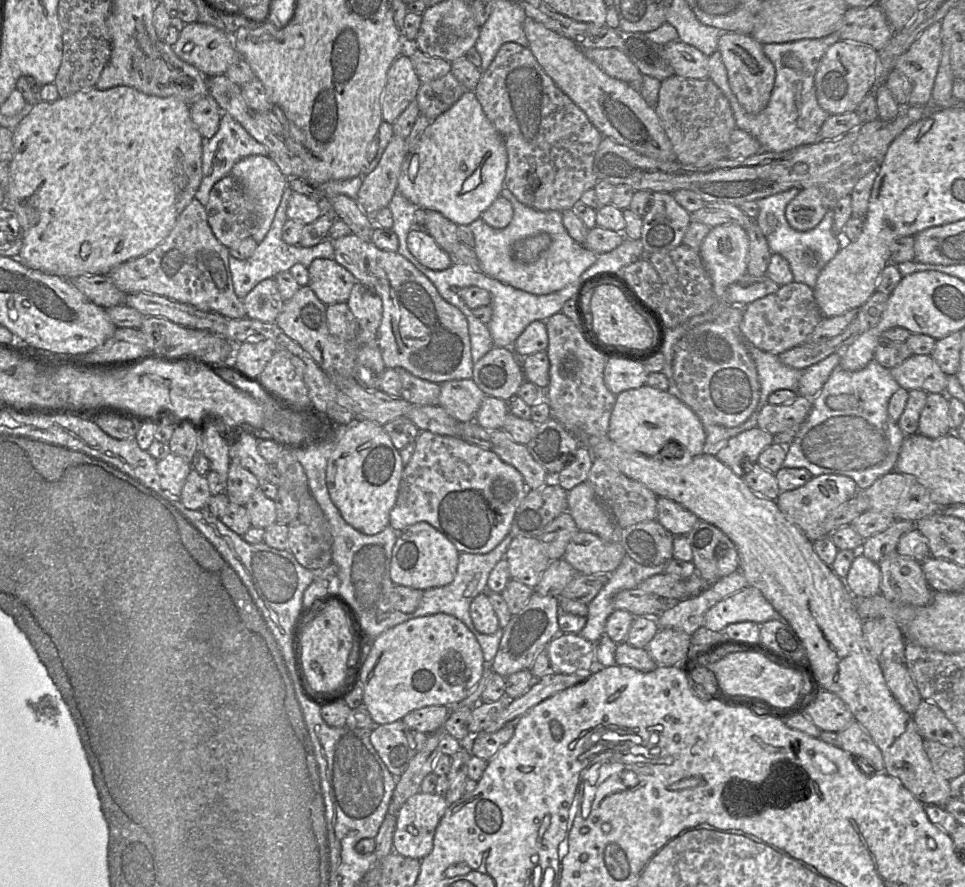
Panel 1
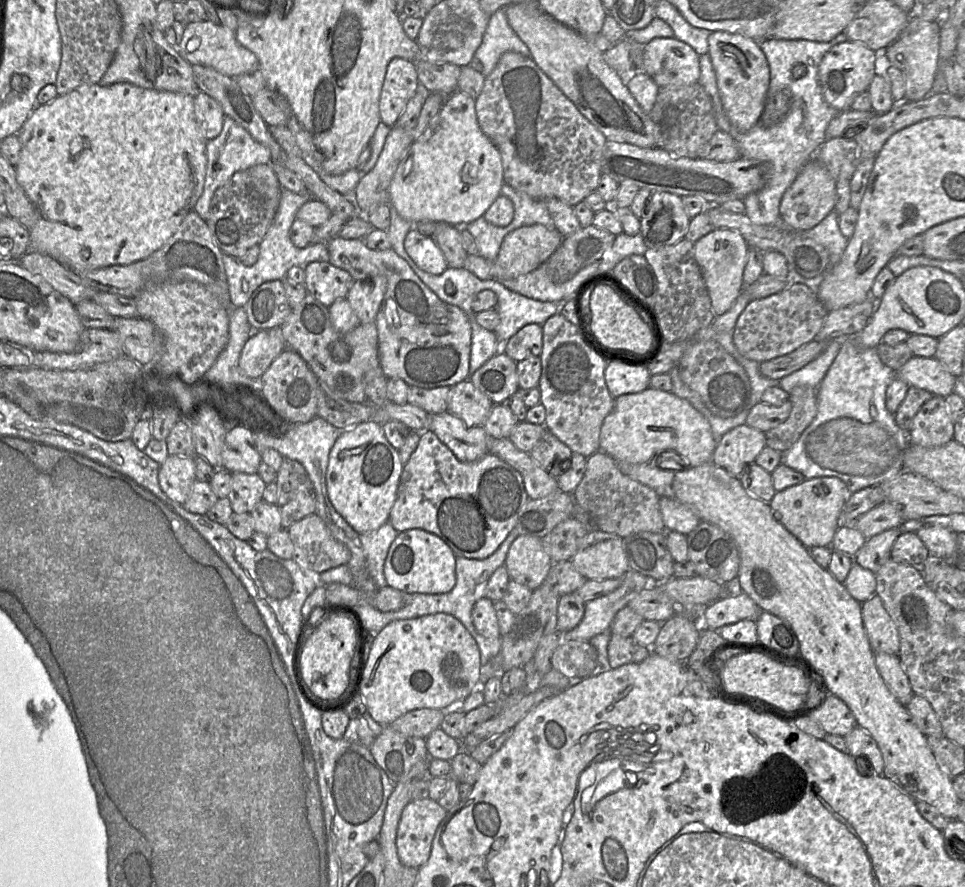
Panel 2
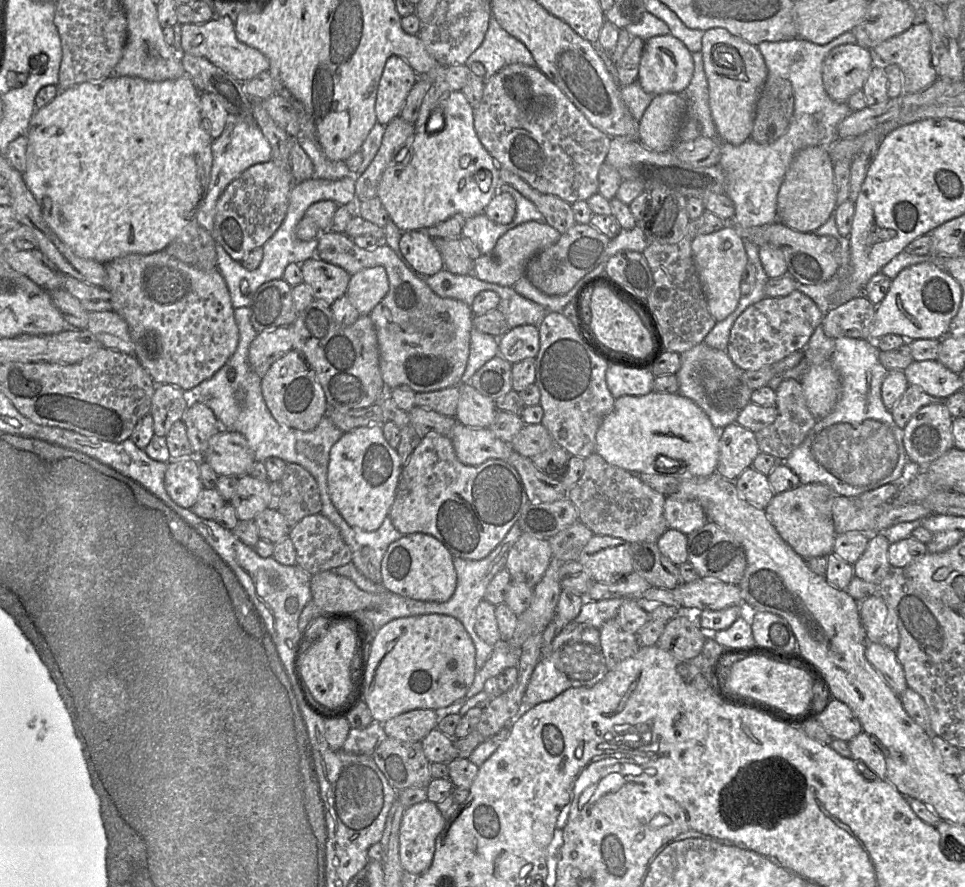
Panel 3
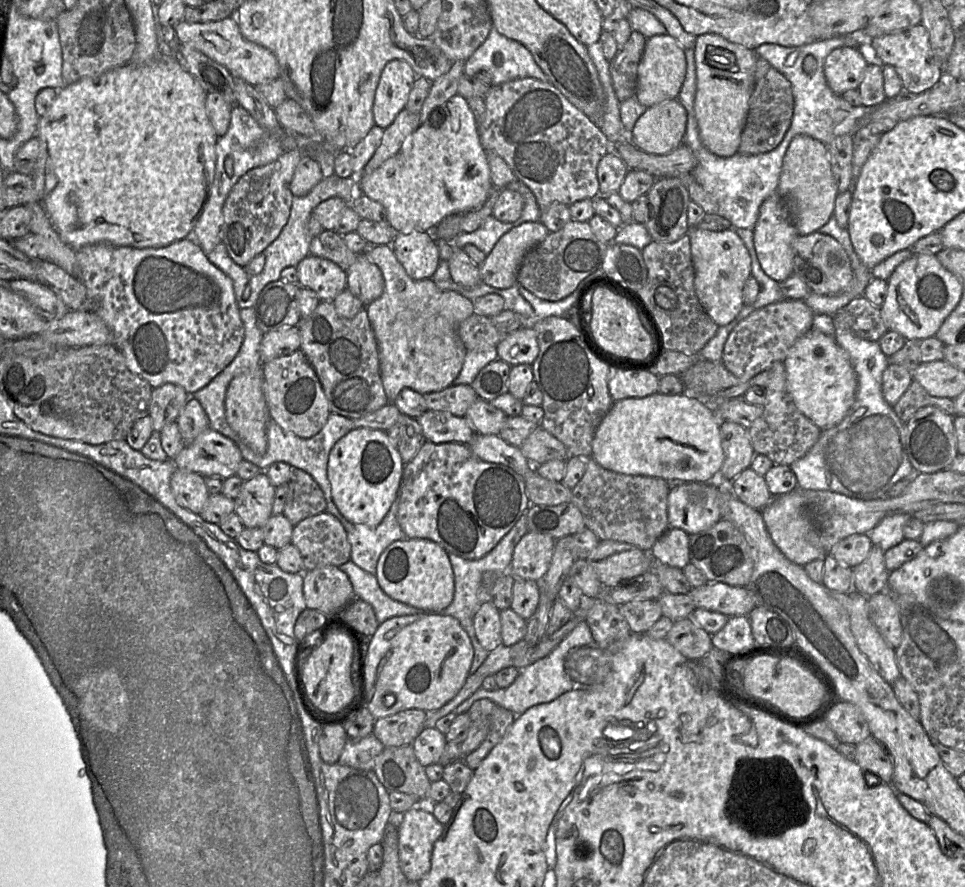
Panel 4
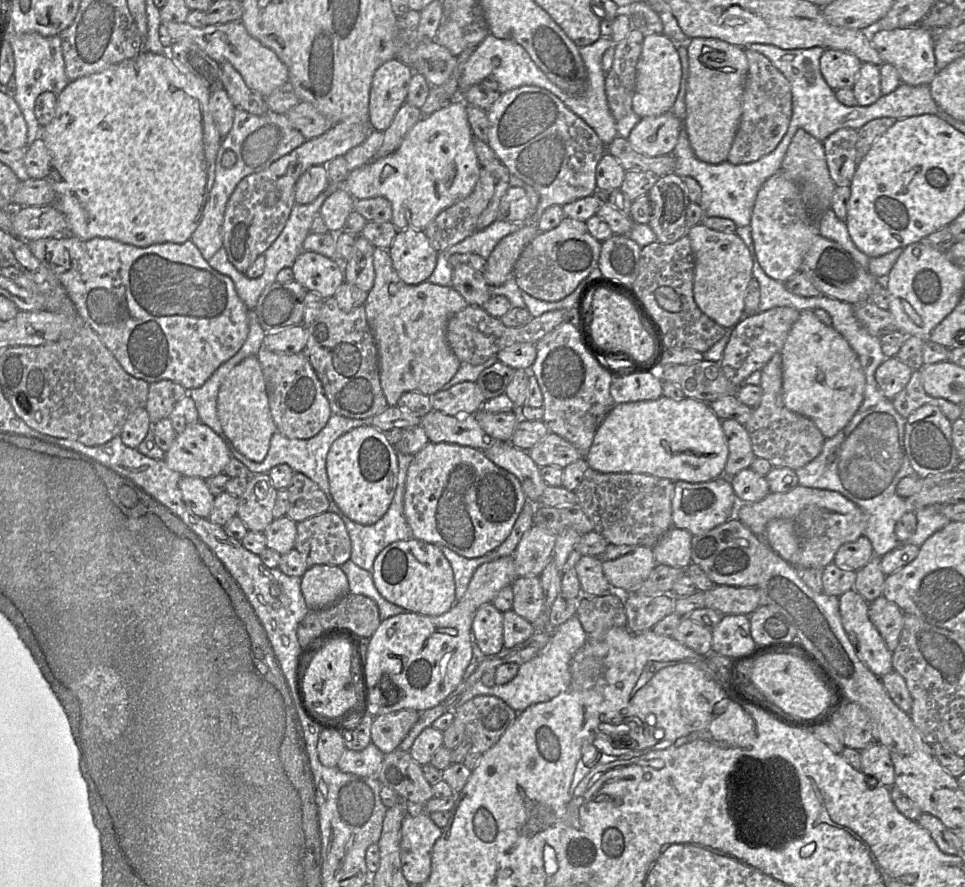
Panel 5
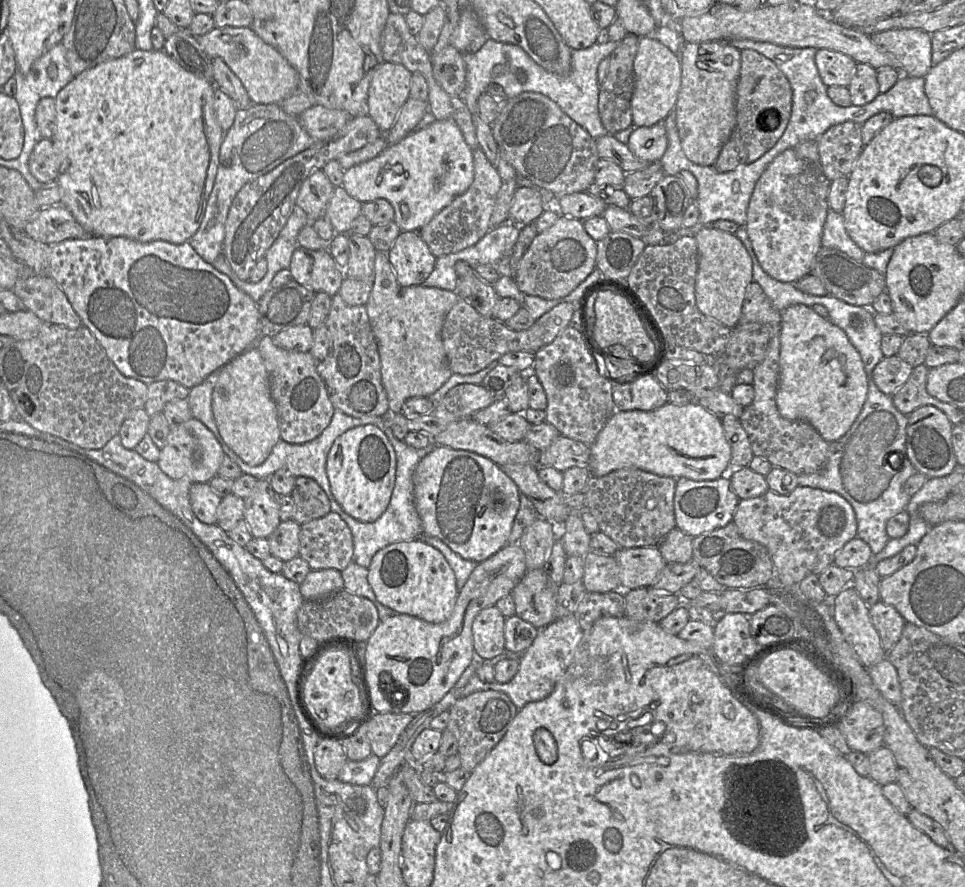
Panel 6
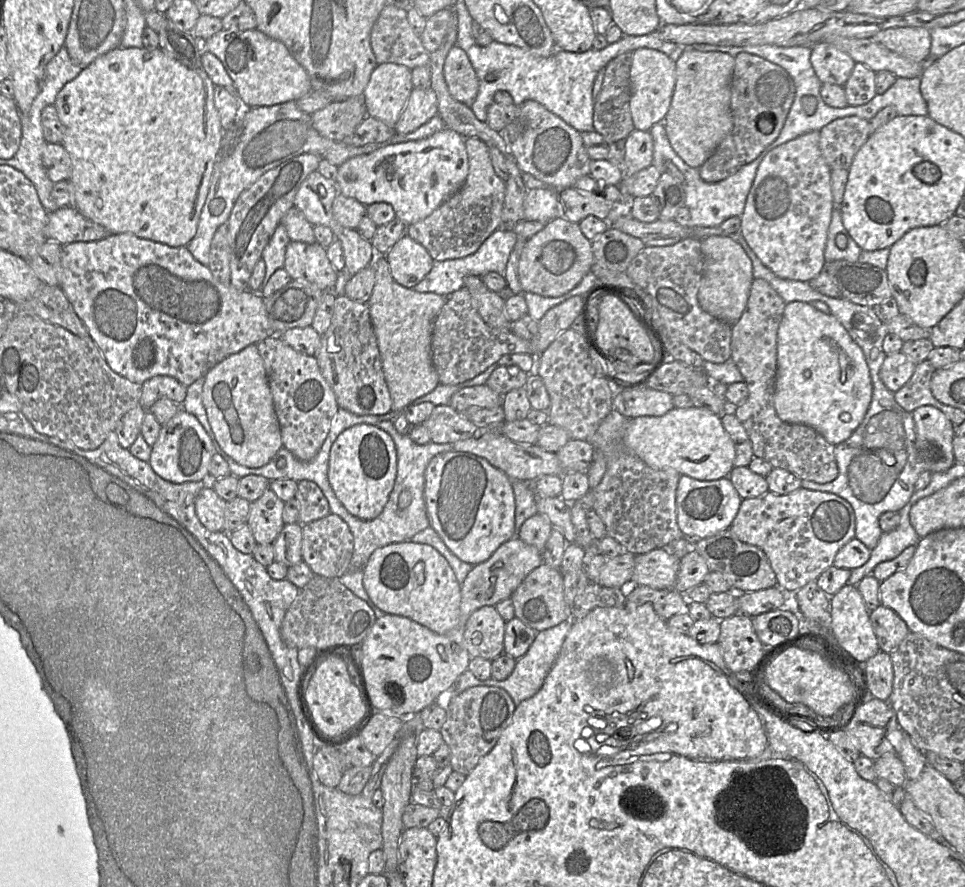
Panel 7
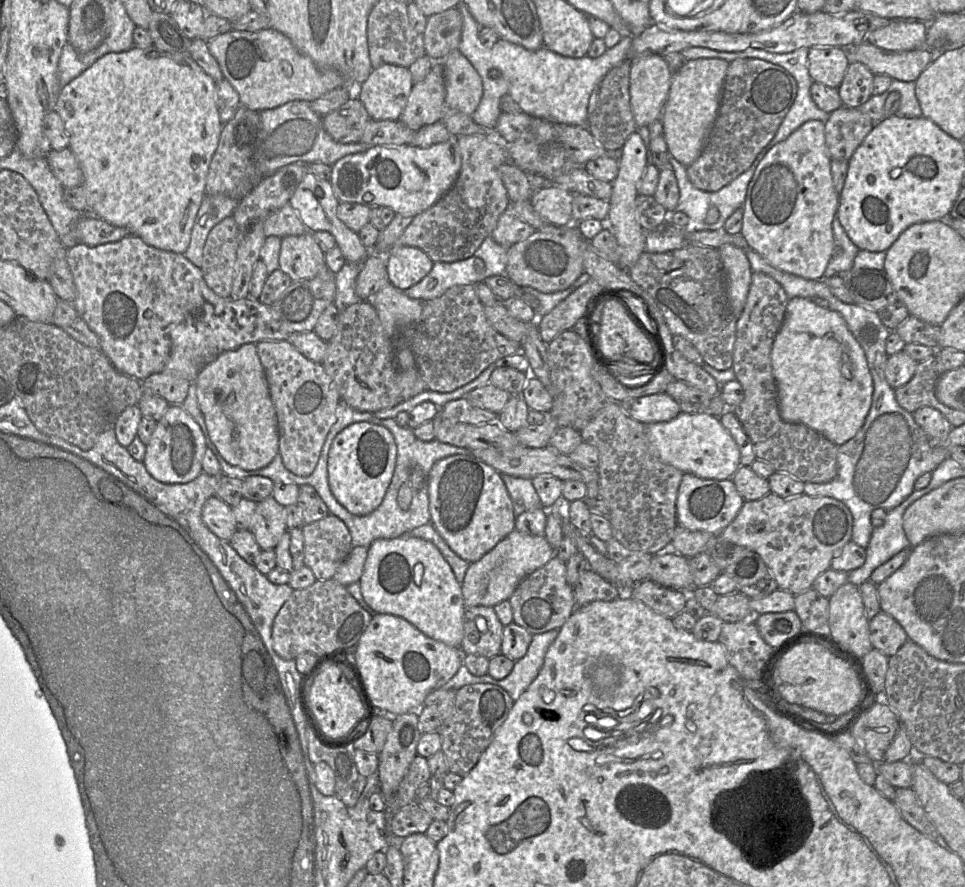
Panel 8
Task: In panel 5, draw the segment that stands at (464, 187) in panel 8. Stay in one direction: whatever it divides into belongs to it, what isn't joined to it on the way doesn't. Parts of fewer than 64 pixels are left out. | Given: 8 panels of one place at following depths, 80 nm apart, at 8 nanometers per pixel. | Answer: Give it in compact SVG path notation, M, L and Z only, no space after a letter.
M481 167L473 192L463 200L441 211L424 229L431 246L438 252L463 241L476 232L479 216L488 206L497 180Z

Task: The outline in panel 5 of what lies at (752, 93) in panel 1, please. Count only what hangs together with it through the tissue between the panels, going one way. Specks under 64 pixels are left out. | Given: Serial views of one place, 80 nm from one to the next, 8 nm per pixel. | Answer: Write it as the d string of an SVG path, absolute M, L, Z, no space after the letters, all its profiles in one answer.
M714 38L688 40L688 78L684 126L695 156L710 164L727 161L742 115L742 96L748 71L745 50Z

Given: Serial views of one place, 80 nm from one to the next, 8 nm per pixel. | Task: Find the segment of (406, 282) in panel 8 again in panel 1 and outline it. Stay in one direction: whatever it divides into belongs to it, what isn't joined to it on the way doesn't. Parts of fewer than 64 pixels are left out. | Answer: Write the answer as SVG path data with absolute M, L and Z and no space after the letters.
M413 227L410 230L407 246L412 255L429 269L445 270L454 262L453 257L443 250L424 228Z

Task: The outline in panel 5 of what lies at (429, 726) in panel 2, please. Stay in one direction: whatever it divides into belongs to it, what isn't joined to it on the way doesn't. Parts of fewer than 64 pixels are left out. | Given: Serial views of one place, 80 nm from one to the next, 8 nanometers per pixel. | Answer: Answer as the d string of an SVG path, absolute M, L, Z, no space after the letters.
M404 709L374 716L371 725L371 742L383 754L399 748L400 743L417 722L420 712Z

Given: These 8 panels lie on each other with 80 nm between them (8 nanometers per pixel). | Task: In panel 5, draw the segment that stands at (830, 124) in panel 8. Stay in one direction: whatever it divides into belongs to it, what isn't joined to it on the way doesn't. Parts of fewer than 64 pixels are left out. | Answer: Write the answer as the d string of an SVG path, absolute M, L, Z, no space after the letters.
M841 128L823 141L830 176L836 186L849 186L857 167L856 142L858 133L853 128Z

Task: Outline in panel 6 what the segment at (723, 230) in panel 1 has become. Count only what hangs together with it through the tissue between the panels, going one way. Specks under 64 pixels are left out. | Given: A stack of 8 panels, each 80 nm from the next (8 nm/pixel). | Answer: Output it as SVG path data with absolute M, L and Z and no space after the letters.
M700 225L694 237L698 248L696 306L707 317L732 329L740 319L746 289L753 282L751 257L735 234L720 231L712 225Z

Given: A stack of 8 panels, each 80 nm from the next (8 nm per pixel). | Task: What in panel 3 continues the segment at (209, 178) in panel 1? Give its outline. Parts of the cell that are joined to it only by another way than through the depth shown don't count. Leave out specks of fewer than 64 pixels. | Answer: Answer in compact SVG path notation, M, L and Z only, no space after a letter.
M228 114L222 134L212 142L212 154L213 164L208 193L195 216L197 223L210 233L214 229L217 202L226 187L249 167L270 161L272 149L256 121L247 123L238 116Z

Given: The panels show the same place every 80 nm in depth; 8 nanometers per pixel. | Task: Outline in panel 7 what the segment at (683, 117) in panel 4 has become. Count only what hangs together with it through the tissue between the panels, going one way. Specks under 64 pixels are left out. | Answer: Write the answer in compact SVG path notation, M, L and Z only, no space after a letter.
M634 131L627 137L622 166L623 178L652 165L654 141L650 131Z

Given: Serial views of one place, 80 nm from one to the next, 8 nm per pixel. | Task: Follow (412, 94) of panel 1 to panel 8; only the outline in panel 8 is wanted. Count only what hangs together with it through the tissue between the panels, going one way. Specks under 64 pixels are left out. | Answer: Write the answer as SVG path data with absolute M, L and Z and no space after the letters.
M384 64L372 69L367 79L357 88L356 97L363 103L373 120L399 120L414 83L409 69Z

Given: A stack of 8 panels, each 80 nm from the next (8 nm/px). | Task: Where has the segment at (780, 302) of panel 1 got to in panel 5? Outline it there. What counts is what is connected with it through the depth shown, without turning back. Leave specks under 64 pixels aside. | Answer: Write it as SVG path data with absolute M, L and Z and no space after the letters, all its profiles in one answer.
M775 307L764 312L741 319L733 328L729 341L724 349L721 368L726 378L740 387L754 371L761 370L773 357L780 353L786 338L799 318L800 311L790 307Z

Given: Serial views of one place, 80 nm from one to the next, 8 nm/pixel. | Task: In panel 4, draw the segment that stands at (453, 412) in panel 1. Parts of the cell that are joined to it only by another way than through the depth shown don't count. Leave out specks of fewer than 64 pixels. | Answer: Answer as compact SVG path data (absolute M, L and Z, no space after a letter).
M479 397L468 408L465 417L476 433L488 435L499 435L507 419L502 410Z

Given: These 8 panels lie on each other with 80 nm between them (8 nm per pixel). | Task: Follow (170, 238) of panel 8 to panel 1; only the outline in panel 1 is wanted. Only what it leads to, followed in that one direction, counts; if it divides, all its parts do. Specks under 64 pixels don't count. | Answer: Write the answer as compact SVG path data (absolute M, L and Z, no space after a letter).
M116 86L107 90L99 90L96 87L93 87L90 89L78 91L66 98L60 97L54 102L46 102L40 100L34 105L29 105L29 107L26 109L26 116L13 130L14 156L12 161L8 164L9 183L6 190L4 190L5 204L3 206L6 206L17 214L23 229L23 245L17 259L31 269L71 280L82 275L108 275L110 271L112 271L118 265L143 256L144 254L156 248L160 243L162 243L173 230L179 215L190 204L192 199L195 198L195 194L198 191L203 177L202 154L203 143L205 139L192 121L190 106L191 105L175 97L158 97L154 95L148 95L129 86Z

